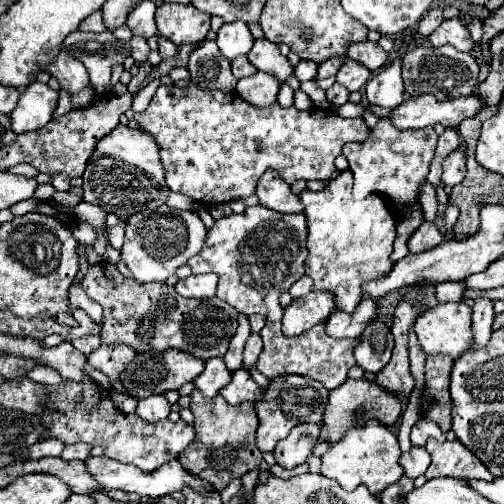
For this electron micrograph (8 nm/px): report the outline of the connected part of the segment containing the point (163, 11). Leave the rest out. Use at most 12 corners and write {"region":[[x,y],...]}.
{"region":[[192,4],[156,8],[160,36],[176,46],[200,44],[210,16]]}

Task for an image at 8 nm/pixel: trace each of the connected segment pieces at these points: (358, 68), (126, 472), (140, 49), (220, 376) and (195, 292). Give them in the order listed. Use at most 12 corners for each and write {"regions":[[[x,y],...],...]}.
{"regions":[[[346,58],[336,74],[350,92],[362,90],[370,70]],[[108,456],[84,464],[104,490],[138,492],[152,500],[192,486],[212,490],[178,460],[154,472]],[[132,38],[136,64],[148,60],[150,46],[144,38]],[[206,360],[204,372],[194,380],[206,398],[230,382],[232,372],[224,360]],[[216,274],[178,280],[184,298],[216,296]]]}

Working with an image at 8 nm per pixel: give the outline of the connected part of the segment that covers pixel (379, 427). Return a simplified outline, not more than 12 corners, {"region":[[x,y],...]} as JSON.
{"region":[[372,420],[322,456],[322,476],[374,496],[398,482],[402,450]]}

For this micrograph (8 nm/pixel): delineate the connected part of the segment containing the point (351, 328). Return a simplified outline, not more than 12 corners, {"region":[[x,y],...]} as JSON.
{"region":[[362,298],[352,314],[334,310],[326,332],[334,338],[358,338],[378,316],[378,304]]}

